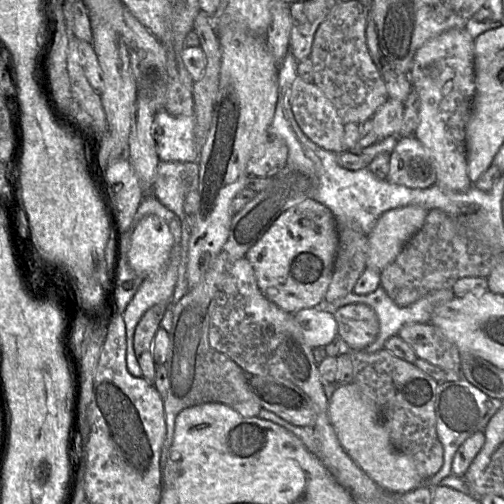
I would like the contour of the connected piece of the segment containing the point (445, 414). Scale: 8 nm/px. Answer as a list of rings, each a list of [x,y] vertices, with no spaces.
[[[464,377],[457,381],[438,383],[435,395],[435,416],[437,436],[443,446],[443,464],[436,474],[426,479],[427,485],[436,486],[451,474],[452,461],[457,449],[474,433],[484,432],[490,419],[501,407],[501,400],[489,397]]]

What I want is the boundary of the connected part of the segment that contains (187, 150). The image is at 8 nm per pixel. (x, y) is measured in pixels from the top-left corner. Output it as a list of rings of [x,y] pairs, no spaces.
[[[166,110],[156,111],[152,130],[160,161],[197,161],[199,152],[195,142],[194,127],[194,115],[176,116]]]

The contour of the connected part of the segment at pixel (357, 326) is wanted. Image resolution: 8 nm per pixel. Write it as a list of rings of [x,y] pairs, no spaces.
[[[352,303],[339,307],[334,317],[337,322],[337,336],[343,342],[344,349],[365,350],[373,343],[379,332],[379,322],[374,310],[364,303]]]

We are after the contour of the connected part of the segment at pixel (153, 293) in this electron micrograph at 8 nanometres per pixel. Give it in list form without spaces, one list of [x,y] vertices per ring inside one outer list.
[[[169,258],[167,264],[159,271],[149,274],[141,284],[126,309],[122,313],[126,326],[126,363],[127,369],[134,377],[143,377],[134,351],[134,334],[136,327],[151,307],[172,302],[177,282],[177,261]]]

